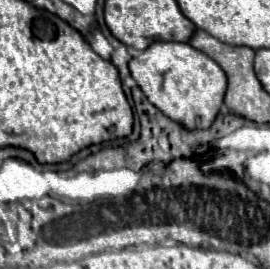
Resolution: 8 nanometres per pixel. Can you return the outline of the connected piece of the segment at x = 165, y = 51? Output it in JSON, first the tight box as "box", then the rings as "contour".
{"box":[130,42,226,130],"contour":[[[152,42],[140,56],[132,58],[130,64],[130,74],[136,80],[136,84],[142,88],[142,92],[146,94],[146,98],[160,110],[164,112],[168,118],[184,124],[188,130],[196,130],[196,128],[210,128],[216,114],[220,112],[222,100],[224,100],[224,92],[226,92],[226,74],[224,70],[204,52],[192,48],[186,42]]]}

